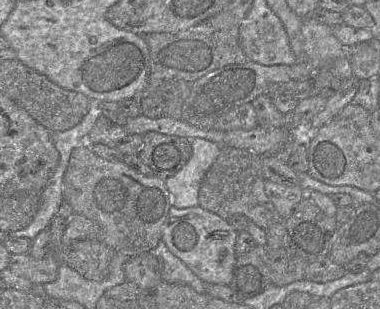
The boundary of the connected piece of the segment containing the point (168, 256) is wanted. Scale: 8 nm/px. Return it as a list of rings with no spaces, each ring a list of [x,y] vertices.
[[[161,240],[149,251],[160,263],[160,274],[168,283],[185,284],[198,293],[205,293],[204,282],[176,255],[174,255]]]

